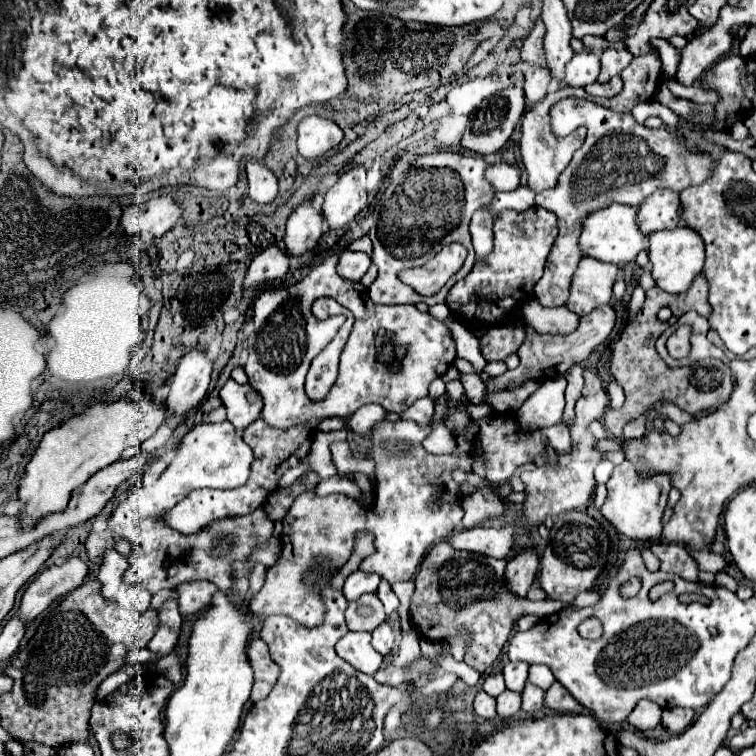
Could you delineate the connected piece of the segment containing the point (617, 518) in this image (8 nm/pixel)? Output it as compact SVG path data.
M627 459L615 467L613 477L607 481L607 499L601 507L601 513L615 525L615 529L619 533L623 533L625 537L631 539L643 539L643 541L657 541L661 539L661 529L663 529L663 511L665 511L665 501L667 501L667 487L665 481L669 481L669 477L649 477L643 481L643 477L639 477L639 473L635 471L633 463L629 463Z

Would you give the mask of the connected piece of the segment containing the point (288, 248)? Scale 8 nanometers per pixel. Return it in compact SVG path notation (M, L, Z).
M307 199L291 213L287 221L287 233L283 237L285 253L289 257L301 257L319 245L321 235L323 235L321 211L315 211L311 207L311 199Z

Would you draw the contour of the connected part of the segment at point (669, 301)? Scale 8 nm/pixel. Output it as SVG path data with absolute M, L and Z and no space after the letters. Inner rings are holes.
M699 275L693 281L693 285L689 287L689 291L685 291L681 295L669 295L667 291L653 287L645 295L643 309L637 313L637 317L631 323L627 323L623 327L621 337L611 345L611 349L613 349L611 375L625 391L625 405L621 409L609 407L609 411L605 411L603 423L613 437L621 437L625 423L637 419L639 415L649 413L655 407L655 403L659 403L659 401L671 401L681 411L687 411L691 415L699 415L703 411L717 409L719 405L729 401L731 391L733 391L733 381L731 381L729 367L725 367L721 361L711 361L709 365L697 363L693 367L671 369L669 365L665 365L665 361L655 351L657 337L671 325L671 321L675 321L677 317L681 317L687 311L699 311L701 315L711 313L711 305L707 301L707 289L709 289L709 283L705 283L703 275ZM661 307L669 307L673 311L671 321L665 321L665 323L659 321L657 313Z

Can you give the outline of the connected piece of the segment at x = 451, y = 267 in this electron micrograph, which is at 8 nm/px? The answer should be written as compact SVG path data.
M451 243L443 247L425 265L403 269L399 277L403 283L411 285L421 295L433 295L449 281L451 275L455 275L461 269L465 257L467 257L467 249L461 243Z

